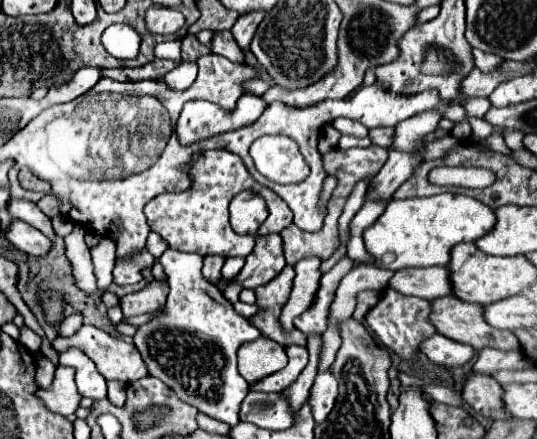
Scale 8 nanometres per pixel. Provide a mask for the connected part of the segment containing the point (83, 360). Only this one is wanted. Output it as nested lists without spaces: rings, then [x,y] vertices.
[[[77,348],[59,351],[59,365],[75,368],[75,382],[83,397],[95,400],[107,396],[107,382],[97,371],[95,364]]]

